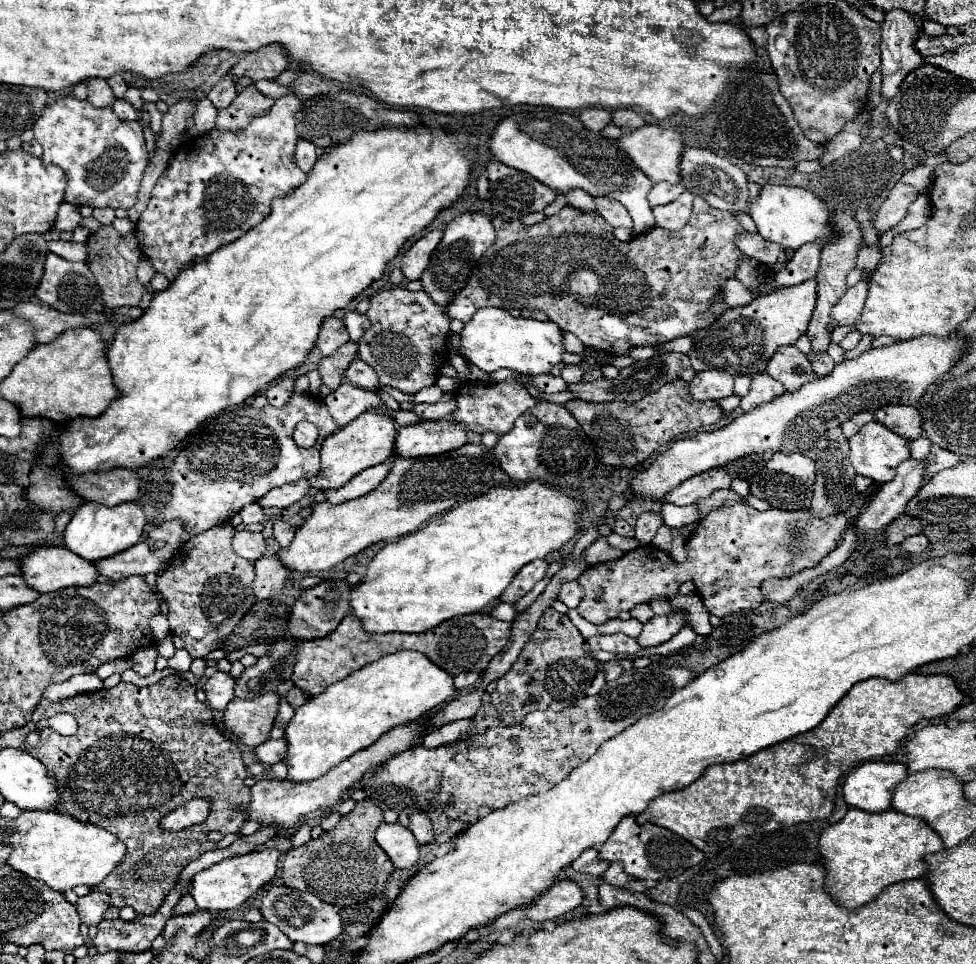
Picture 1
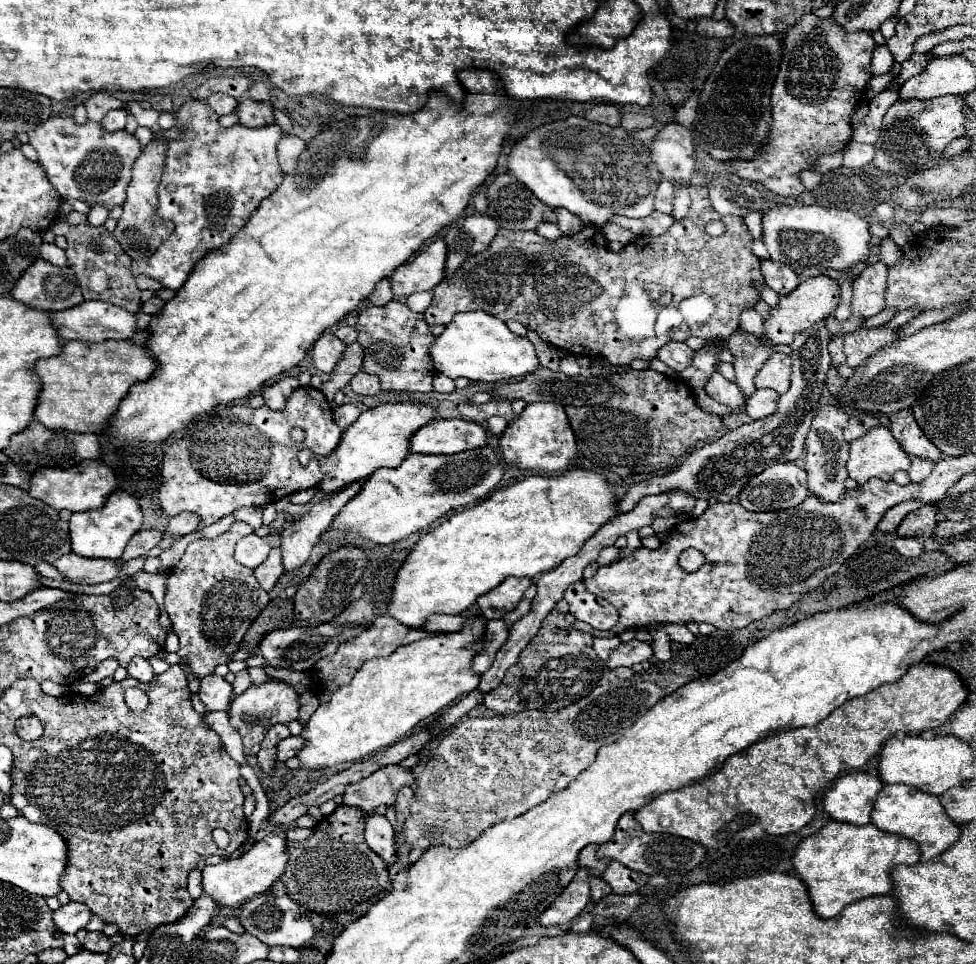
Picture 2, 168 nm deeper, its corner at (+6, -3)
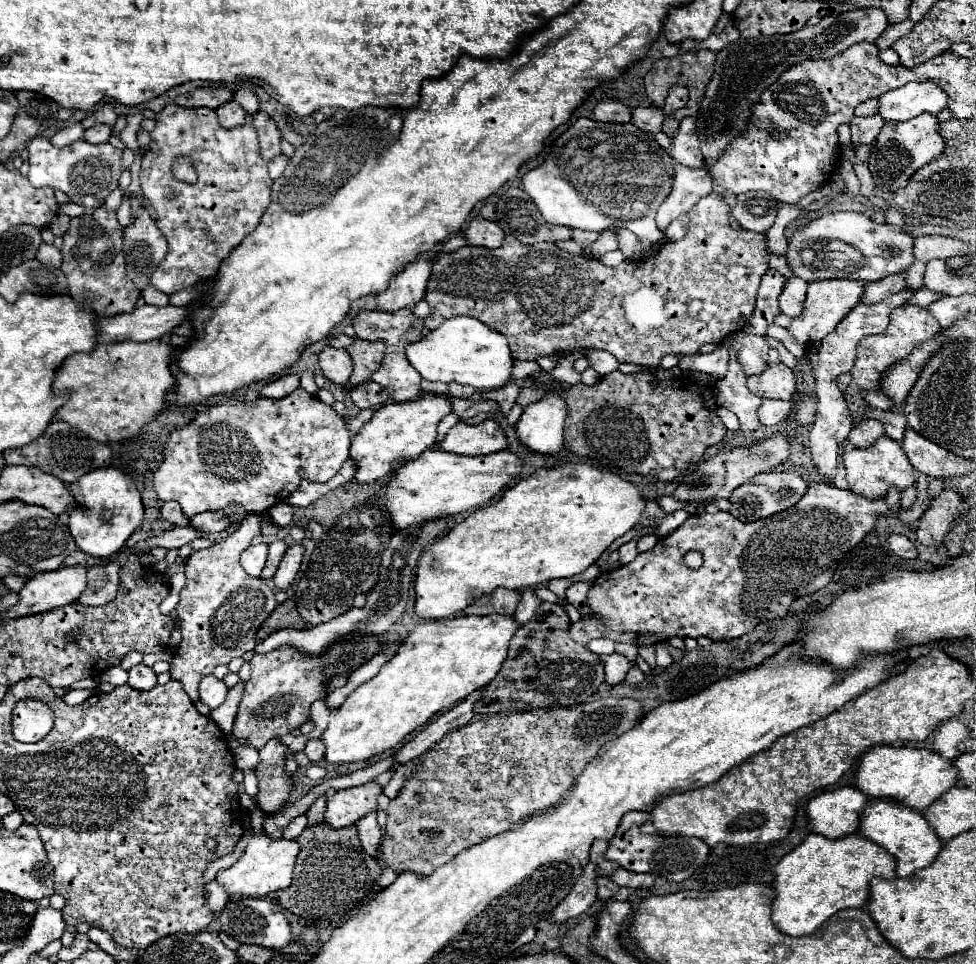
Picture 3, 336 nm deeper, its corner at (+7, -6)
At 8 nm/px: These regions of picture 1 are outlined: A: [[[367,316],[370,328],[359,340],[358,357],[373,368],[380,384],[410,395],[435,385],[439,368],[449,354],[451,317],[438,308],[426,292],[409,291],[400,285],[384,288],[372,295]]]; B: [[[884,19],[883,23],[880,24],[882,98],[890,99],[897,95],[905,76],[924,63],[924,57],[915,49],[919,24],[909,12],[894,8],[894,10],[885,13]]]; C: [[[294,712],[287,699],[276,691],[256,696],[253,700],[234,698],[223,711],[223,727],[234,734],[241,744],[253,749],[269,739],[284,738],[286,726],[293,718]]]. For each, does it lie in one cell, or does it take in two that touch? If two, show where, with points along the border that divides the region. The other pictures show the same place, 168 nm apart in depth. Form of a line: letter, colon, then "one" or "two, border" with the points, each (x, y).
A: one
B: one
C: two, border (282, 697), (277, 703), (277, 712), (269, 732), (270, 738)

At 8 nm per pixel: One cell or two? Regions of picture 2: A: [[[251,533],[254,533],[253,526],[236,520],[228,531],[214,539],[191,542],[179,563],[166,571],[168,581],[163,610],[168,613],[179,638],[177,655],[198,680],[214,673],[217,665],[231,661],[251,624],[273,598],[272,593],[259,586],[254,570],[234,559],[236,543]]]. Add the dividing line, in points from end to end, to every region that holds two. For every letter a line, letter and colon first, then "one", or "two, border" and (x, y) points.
A: one

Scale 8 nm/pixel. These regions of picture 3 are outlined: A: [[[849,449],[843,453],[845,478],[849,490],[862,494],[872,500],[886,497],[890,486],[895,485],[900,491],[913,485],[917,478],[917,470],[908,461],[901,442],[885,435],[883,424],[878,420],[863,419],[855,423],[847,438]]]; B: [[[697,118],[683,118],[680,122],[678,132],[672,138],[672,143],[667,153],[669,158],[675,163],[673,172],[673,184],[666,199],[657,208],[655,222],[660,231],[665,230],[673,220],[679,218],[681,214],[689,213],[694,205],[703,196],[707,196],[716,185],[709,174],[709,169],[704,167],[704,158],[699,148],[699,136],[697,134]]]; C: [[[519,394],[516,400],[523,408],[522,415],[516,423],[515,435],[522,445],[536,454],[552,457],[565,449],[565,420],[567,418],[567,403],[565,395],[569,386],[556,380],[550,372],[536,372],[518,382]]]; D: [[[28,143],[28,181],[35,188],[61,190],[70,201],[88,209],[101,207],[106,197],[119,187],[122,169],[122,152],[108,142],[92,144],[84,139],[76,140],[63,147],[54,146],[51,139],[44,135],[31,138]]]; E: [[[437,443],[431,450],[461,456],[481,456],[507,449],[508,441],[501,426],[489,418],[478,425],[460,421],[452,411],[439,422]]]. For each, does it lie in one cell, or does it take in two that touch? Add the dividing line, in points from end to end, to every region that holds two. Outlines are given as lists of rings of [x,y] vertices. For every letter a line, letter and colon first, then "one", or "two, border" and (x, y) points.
A: two, border (884, 435), (880, 435), (867, 447), (849, 447)
B: two, border (675, 164), (690, 167), (704, 168)
C: two, border (563, 398), (554, 392), (550, 392), (540, 400), (530, 402), (523, 409)
D: one
E: two, border (459, 421), (447, 432), (437, 443)

